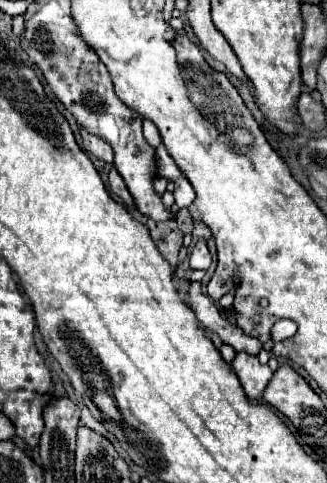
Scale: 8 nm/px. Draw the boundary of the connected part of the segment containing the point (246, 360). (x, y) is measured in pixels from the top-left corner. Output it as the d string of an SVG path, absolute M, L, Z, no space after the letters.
M239 352L231 364L233 372L237 374L237 378L241 380L241 386L247 394L247 398L251 400L257 400L261 398L263 390L267 388L273 372L267 364L261 364L257 360L257 356L251 356L251 354L245 354L245 352Z

